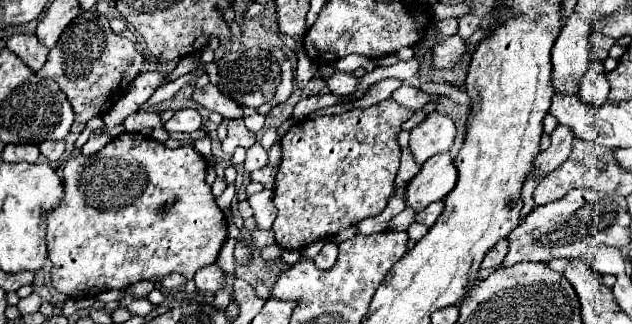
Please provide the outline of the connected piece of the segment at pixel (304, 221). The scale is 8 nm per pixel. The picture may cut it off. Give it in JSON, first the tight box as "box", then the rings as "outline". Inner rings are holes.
{"box":[275,99,413,251],"outline":[[[385,99],[367,109],[303,119],[281,137],[281,165],[275,181],[275,241],[283,249],[303,251],[315,241],[331,239],[361,219],[379,215],[391,197],[399,171],[397,135],[413,109]]]}

